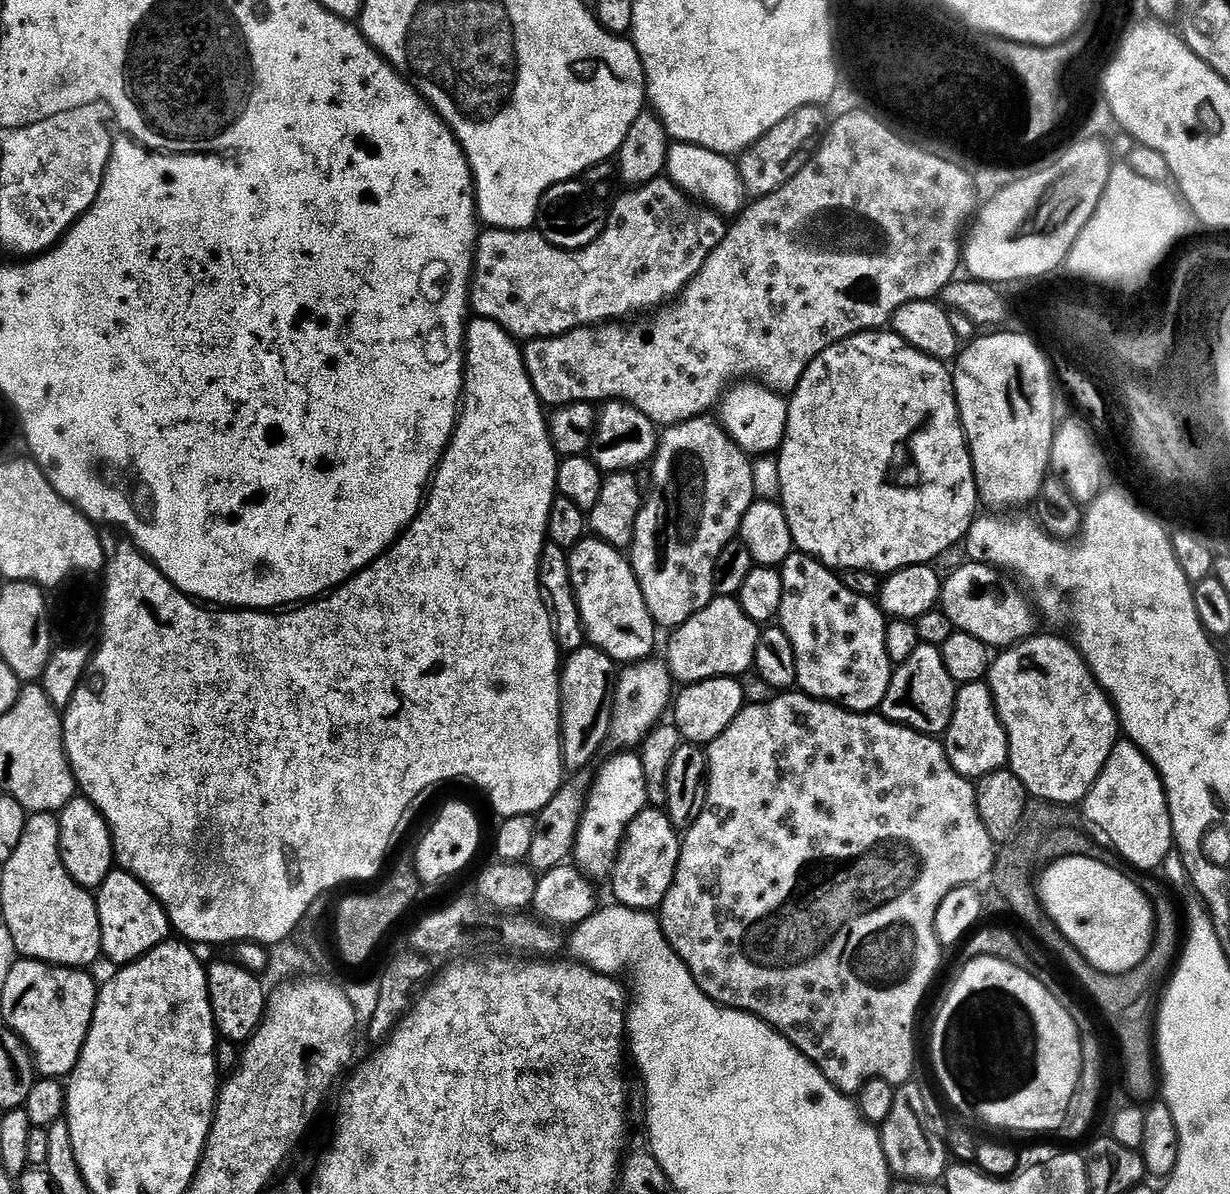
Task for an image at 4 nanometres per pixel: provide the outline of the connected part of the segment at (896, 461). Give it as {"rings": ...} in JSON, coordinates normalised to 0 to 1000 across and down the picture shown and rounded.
{"rings":[[[724,276],[699,278],[697,281],[692,281],[668,293],[668,296],[665,296],[665,300],[659,303],[649,323],[642,329],[639,363],[633,376],[633,421],[637,425],[637,430],[642,437],[645,456],[650,461],[661,466],[663,469],[677,477],[693,476],[713,481],[724,481],[731,476],[739,476],[744,472],[757,473],[760,466],[766,465],[770,459],[776,458],[780,452],[781,455],[786,450],[789,441],[795,431],[793,398],[787,369],[784,366],[780,344],[777,339],[774,312],[767,308],[770,307],[765,302],[743,293]]]}

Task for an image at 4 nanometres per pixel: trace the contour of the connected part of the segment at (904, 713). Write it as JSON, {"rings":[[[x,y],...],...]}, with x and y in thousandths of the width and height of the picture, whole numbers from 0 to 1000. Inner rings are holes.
{"rings":[[[748,539],[743,544],[743,548],[740,548],[740,551],[737,551],[737,554],[726,562],[725,570],[720,578],[720,585],[715,589],[714,594],[715,599],[726,606],[742,610],[751,616],[763,617],[765,615],[770,614],[774,604],[778,575],[776,568],[772,568],[772,564],[769,561],[769,554],[766,554],[766,548],[763,543],[755,539]]]}

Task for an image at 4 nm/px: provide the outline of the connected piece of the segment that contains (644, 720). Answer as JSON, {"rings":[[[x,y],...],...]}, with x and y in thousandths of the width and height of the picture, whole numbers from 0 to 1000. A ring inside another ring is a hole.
{"rings":[[[521,554],[511,556],[501,571],[501,595],[498,597],[497,622],[514,628],[523,623],[527,614],[541,602],[548,586],[548,570],[541,557]]]}

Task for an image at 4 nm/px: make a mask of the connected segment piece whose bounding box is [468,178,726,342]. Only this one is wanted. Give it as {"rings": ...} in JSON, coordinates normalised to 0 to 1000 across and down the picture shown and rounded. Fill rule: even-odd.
{"rings":[[[542,149],[529,151],[511,159],[508,164],[502,165],[501,172],[495,178],[493,175],[491,192],[488,194],[486,200],[480,203],[480,206],[476,206],[471,211],[464,211],[459,208],[452,208],[447,203],[444,203],[444,199],[435,193],[405,191],[391,193],[385,205],[380,253],[383,260],[388,265],[401,268],[405,273],[408,273],[414,281],[422,283],[426,286],[438,285],[443,281],[455,281],[459,278],[466,278],[467,275],[477,275],[479,273],[488,273],[492,270],[501,270],[503,265],[511,265],[513,261],[524,261],[526,258],[534,257],[533,259],[536,259],[537,256],[549,252],[553,245],[555,245],[556,240],[566,232],[567,226],[571,226],[574,216],[585,205],[589,193],[589,185],[583,178],[580,178],[577,174],[567,173],[546,151]]]}

